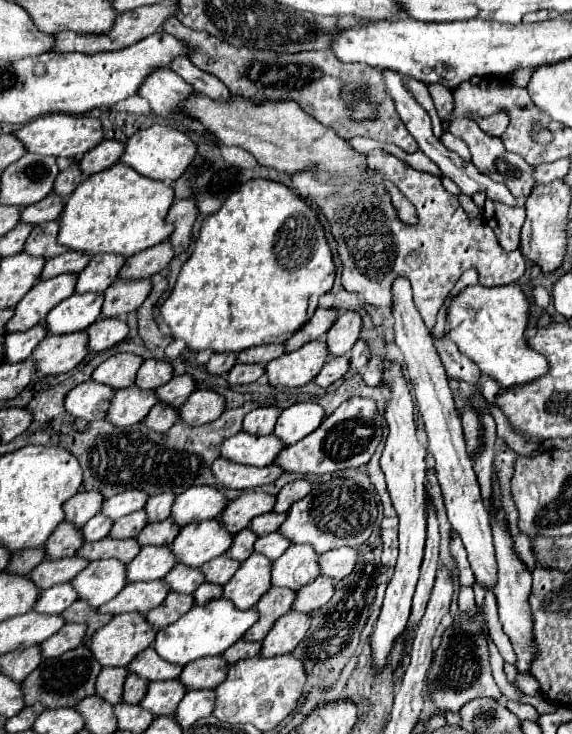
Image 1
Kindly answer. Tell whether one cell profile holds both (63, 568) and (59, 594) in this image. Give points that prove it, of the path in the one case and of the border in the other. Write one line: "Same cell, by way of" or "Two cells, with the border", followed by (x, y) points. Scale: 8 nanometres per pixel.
Two cells, with the border (40, 590), (50, 589), (50, 587), (54, 587), (54, 585), (70, 582)

